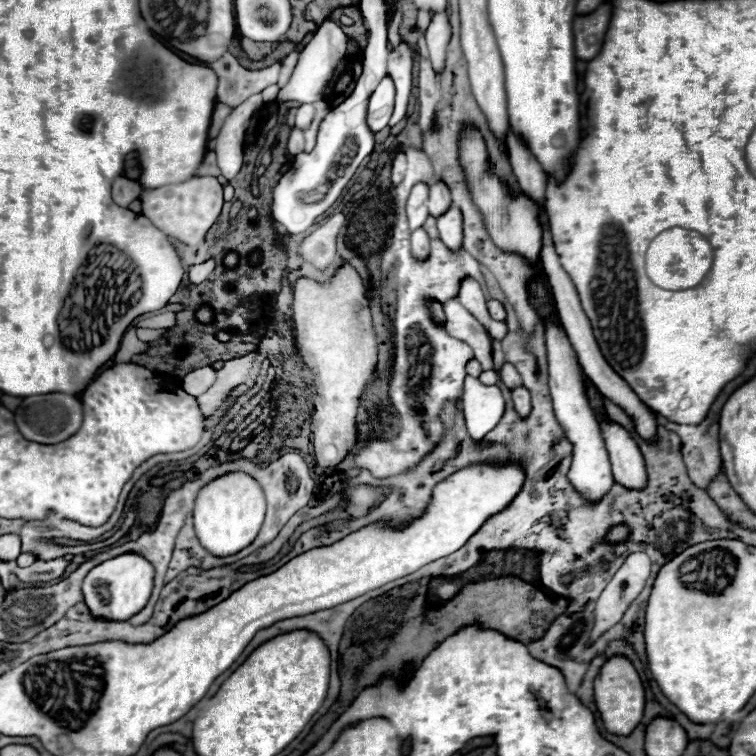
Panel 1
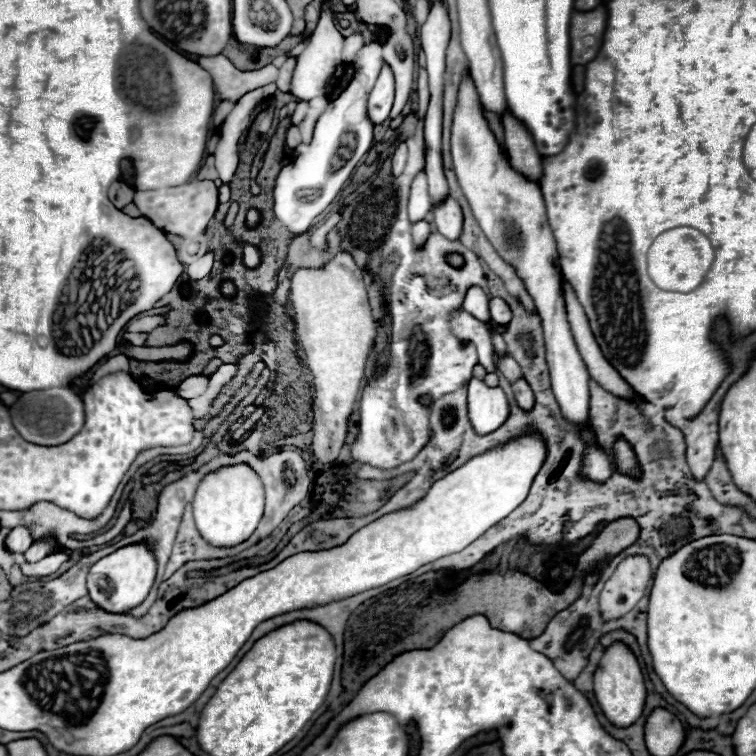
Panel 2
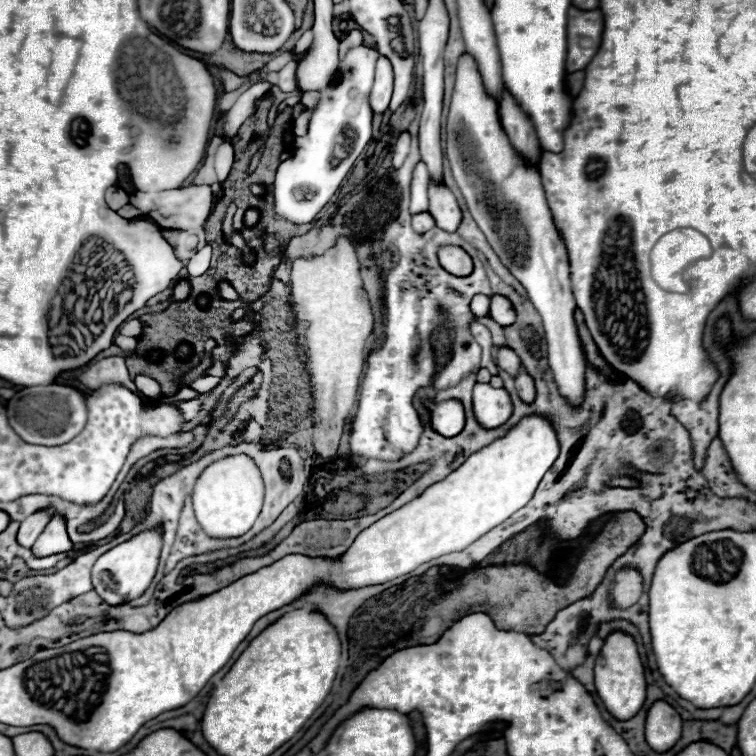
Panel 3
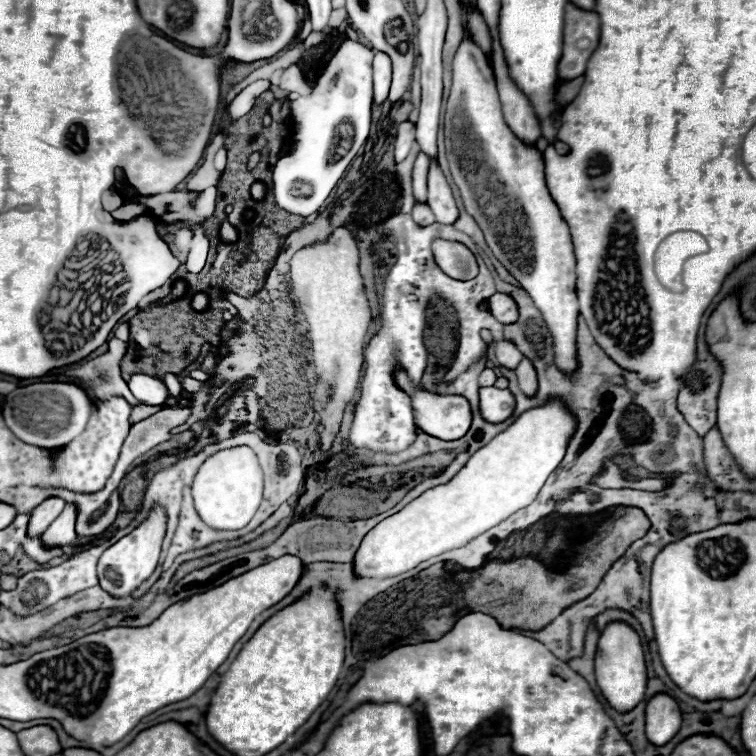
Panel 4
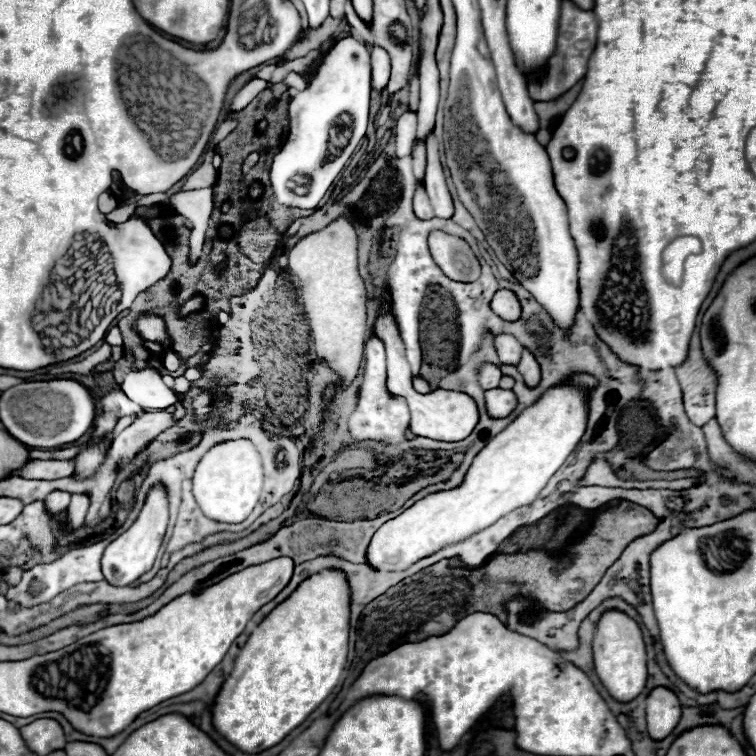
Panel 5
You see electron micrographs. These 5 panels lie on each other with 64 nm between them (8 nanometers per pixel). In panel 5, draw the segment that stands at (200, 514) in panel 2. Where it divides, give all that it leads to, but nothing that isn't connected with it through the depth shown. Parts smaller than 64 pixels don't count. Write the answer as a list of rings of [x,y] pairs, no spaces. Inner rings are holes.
[[[226,440],[212,446],[194,470],[192,492],[202,512],[218,522],[242,522],[256,506],[262,492],[262,458],[250,440]]]

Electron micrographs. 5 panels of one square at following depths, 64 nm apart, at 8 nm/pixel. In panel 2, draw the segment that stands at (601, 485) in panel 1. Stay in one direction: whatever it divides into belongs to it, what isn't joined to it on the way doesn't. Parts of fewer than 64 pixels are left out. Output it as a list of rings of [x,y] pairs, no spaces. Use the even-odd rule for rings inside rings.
[[[470,70],[464,72],[458,88],[458,102],[452,118],[450,154],[456,180],[472,208],[476,222],[480,224],[482,232],[488,236],[500,258],[506,264],[512,264],[512,268],[516,268],[516,274],[520,276],[520,280],[524,280],[524,286],[528,288],[528,294],[536,304],[536,312],[542,320],[546,338],[546,362],[550,368],[550,382],[564,418],[568,418],[570,422],[586,422],[590,376],[586,372],[586,364],[580,352],[576,350],[576,342],[566,318],[566,300],[562,294],[562,266],[556,240],[548,224],[542,190],[540,184],[524,180],[524,176],[520,176],[510,166],[508,158],[502,154],[500,144],[484,116],[484,106],[480,104],[474,80],[470,78]],[[594,446],[586,452],[584,468],[582,468],[582,470],[584,470],[590,478],[594,478],[594,480],[606,480],[606,478],[610,478],[610,474],[612,474],[610,462],[608,462],[606,454],[604,454],[602,450],[594,448]]]

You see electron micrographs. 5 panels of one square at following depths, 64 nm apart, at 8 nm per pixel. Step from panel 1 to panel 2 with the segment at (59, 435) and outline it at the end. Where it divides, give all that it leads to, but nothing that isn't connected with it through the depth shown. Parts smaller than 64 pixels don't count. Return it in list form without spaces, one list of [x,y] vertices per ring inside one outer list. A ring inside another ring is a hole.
[[[48,388],[48,390],[36,390],[36,392],[22,392],[18,400],[12,404],[10,418],[18,434],[32,444],[40,446],[58,446],[74,438],[82,426],[84,426],[84,402],[78,394],[74,394],[68,388]]]

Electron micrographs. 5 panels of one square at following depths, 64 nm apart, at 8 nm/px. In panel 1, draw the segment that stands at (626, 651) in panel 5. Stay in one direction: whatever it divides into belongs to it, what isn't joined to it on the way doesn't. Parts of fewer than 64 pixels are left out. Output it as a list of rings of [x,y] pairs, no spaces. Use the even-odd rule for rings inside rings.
[[[612,656],[604,662],[594,678],[594,700],[608,732],[626,736],[640,724],[644,714],[644,686],[634,664],[626,656]]]

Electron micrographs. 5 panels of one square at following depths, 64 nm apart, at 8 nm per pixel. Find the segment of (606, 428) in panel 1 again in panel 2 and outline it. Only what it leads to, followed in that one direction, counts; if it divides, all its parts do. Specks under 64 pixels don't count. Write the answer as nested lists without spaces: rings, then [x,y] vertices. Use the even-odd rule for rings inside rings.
[[[618,440],[616,446],[614,446],[614,450],[616,450],[616,462],[618,462],[620,470],[622,470],[622,472],[628,472],[628,474],[636,474],[636,472],[638,472],[636,456],[634,456],[632,448],[628,446],[628,442]]]

